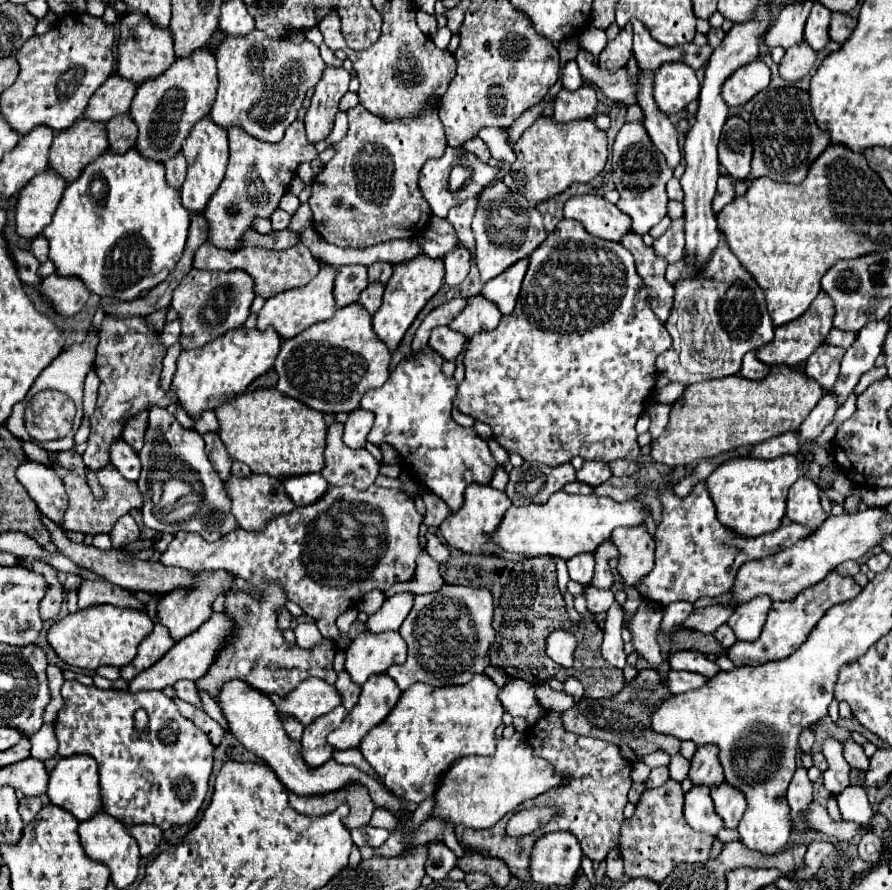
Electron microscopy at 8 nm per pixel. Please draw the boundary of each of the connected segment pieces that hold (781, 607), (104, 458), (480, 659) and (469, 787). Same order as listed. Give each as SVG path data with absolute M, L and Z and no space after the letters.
M832 571L830 575L826 575L826 579L822 583L818 583L816 587L808 587L806 591L802 591L794 601L784 601L784 603L772 603L770 611L768 611L768 619L766 625L762 629L762 635L758 641L746 643L746 641L736 641L730 649L728 649L728 657L736 667L744 667L744 665L762 665L768 661L778 661L788 657L790 653L794 653L810 635L810 631L818 625L818 621L824 617L824 613L848 599L854 599L858 593L862 591L862 587L850 577L850 575L840 575L838 571Z
M106 317L102 321L100 343L94 361L96 373L100 377L100 393L96 411L90 419L92 431L84 453L84 463L90 471L100 471L110 463L110 443L122 437L126 419L132 419L138 415L138 411L148 411L150 407L168 407L176 399L172 391L162 391L158 385L164 355L166 349L160 343L160 335L148 329L144 319Z
M444 585L436 593L416 595L416 603L398 633L408 643L408 661L390 667L388 675L400 691L406 691L418 681L434 687L466 685L472 675L484 673L490 665L488 649L494 643L492 595L488 589L462 585Z
M514 733L508 739L498 739L496 755L492 757L464 757L456 761L436 787L436 809L432 817L448 819L456 825L468 825L486 829L498 823L506 813L514 811L526 799L534 799L554 787L566 785L568 775L554 771L554 767L534 755L534 749L526 743L524 733Z

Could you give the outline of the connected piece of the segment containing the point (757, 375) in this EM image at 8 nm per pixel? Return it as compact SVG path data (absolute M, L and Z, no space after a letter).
M754 351L746 353L746 357L744 357L744 361L742 361L742 369L740 369L740 375L742 375L742 377L758 381L758 379L764 379L768 373L770 373L770 365L758 361Z

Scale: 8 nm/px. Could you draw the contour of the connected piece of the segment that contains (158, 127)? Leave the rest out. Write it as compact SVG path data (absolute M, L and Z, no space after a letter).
M198 49L190 57L176 59L166 73L140 85L130 105L130 117L138 127L138 153L158 163L174 157L182 149L192 127L210 113L216 89L216 59L208 49Z

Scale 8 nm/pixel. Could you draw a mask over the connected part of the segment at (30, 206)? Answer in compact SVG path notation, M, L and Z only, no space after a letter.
M50 169L36 175L18 195L16 233L30 241L38 237L42 229L52 221L64 189L64 179Z

